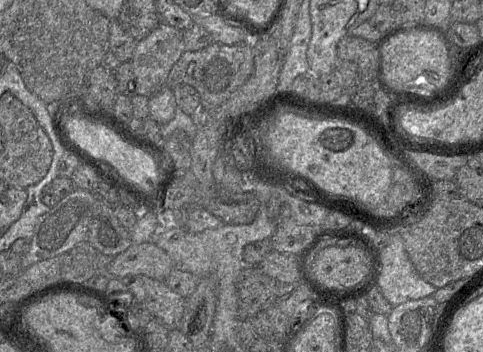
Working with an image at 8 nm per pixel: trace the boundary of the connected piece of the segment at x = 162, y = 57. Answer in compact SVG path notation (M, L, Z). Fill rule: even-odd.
M165 23L137 41L131 59L136 94L150 97L166 86L171 68L184 51L183 31Z

